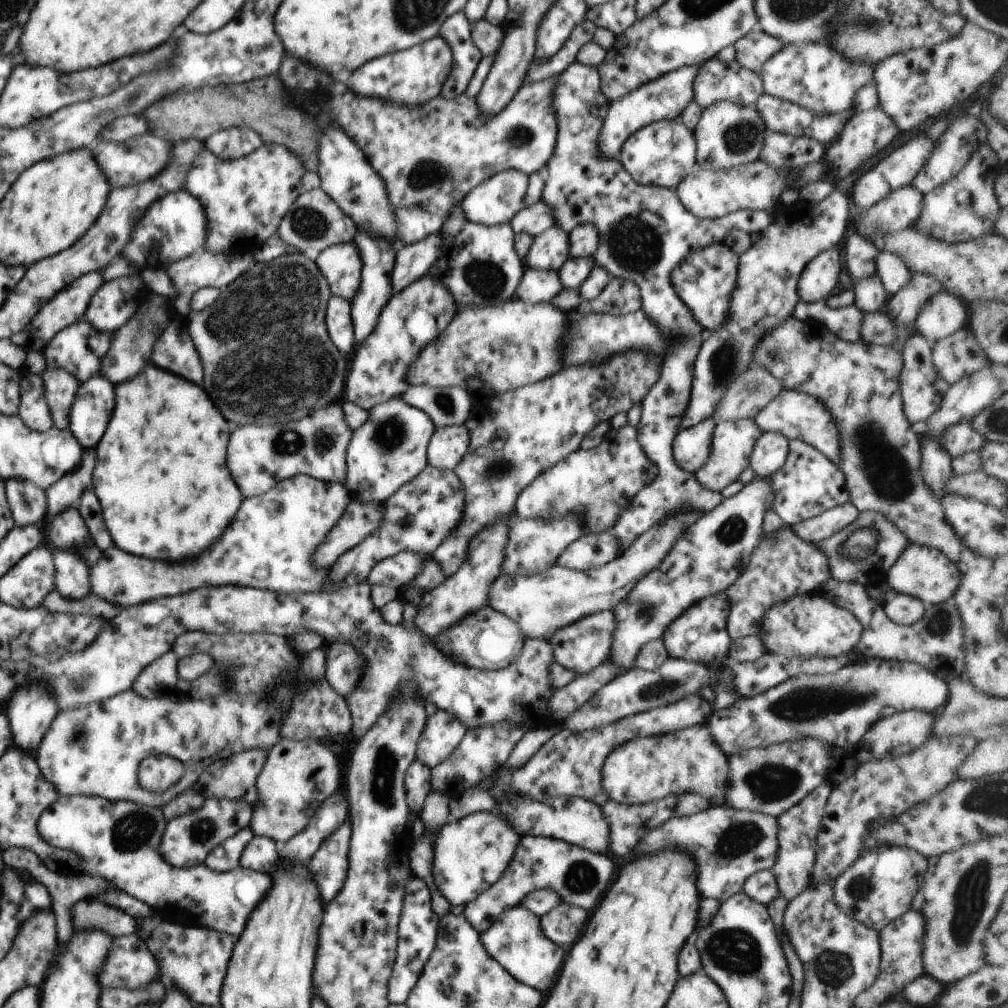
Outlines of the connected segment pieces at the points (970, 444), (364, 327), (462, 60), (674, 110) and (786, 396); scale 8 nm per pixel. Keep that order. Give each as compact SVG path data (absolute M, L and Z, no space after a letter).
M960 421L947 428L941 436L940 442L952 460L970 451L980 451L988 441L973 429L971 423Z
M358 232L356 244L358 244L358 250L364 264L361 270L359 292L351 300L351 314L352 322L354 322L354 340L356 340L356 344L360 344L374 330L374 326L378 324L382 308L386 306L386 302L392 296L392 268L396 264L396 258L394 258L396 254L394 254L391 243L384 242L384 240L372 240L369 233L366 236L366 234Z
M464 10L456 12L441 24L438 35L448 41L453 52L451 71L441 88L440 95L444 98L451 99L465 94L482 60L480 49L474 44L471 28Z
M700 65L681 66L676 70L668 71L666 74L661 74L660 77L646 84L640 85L625 97L610 102L599 134L599 151L605 157L619 158L624 141L632 133L653 122L678 120L687 104L694 101L695 90L693 86L700 69Z
M783 388L782 392L754 418L755 424L763 433L778 433L789 441L800 439L819 450L836 466L841 464L841 434L839 426L833 421L830 409L818 397Z

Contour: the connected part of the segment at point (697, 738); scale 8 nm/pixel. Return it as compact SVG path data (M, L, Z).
M706 723L661 737L640 737L616 747L605 760L602 786L608 798L629 805L656 802L668 794L692 792L722 804L728 788L729 760L714 744Z

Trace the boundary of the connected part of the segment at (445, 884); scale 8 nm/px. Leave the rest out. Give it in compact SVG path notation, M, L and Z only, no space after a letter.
M496 810L478 811L447 822L434 843L432 872L437 889L452 905L466 906L504 874L522 837Z

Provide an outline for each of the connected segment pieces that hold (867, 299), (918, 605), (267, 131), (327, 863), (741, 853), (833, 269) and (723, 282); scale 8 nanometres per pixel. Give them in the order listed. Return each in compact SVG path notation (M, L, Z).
M878 276L854 282L855 305L864 313L884 311L891 295L882 286Z
M893 593L884 604L883 610L892 622L910 625L924 616L926 605L918 597Z
M276 76L270 78L254 79L241 85L220 85L215 88L196 89L189 92L188 89L180 89L179 92L161 99L154 103L148 110L143 112L149 120L149 132L160 136L164 141L173 144L182 142L187 138L197 138L205 142L210 135L217 131L228 130L228 128L250 128L260 135L264 145L282 145L300 157L306 170L316 173L319 170L319 146L320 124L316 124L314 118L306 116L294 106L286 104L286 94L282 90L282 84Z
M349 820L343 822L336 832L328 835L307 864L322 892L324 904L328 904L344 886L348 872L350 828Z
M716 806L688 818L670 818L658 830L648 832L634 852L640 856L656 852L664 846L688 848L698 862L700 896L723 903L743 890L749 876L758 871L771 870L779 854L778 831L777 817L732 806Z
M839 248L821 252L813 258L802 271L797 282L798 296L806 303L816 303L816 300L826 300L838 284L840 278Z
M722 242L712 243L700 250L691 250L683 260L684 262L680 262L680 266L676 266L676 270L669 274L672 286L678 298L692 310L694 318L706 330L714 330L722 324L722 316L726 316L728 302L734 290L736 270L739 268L739 255Z

